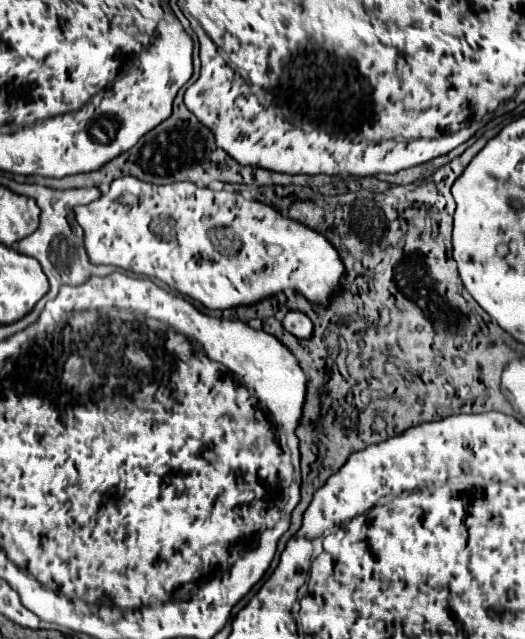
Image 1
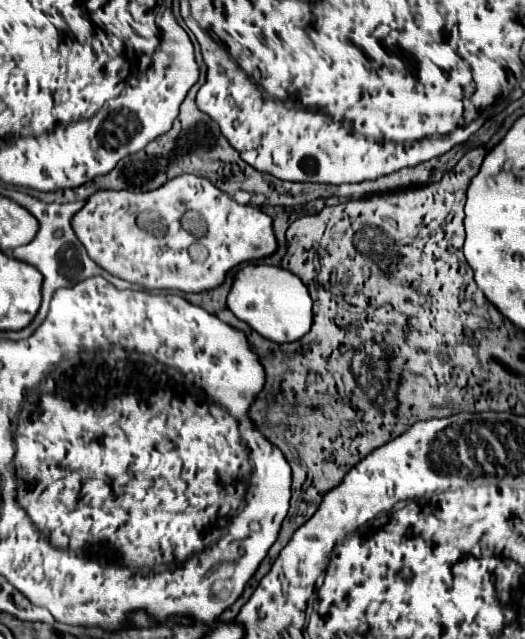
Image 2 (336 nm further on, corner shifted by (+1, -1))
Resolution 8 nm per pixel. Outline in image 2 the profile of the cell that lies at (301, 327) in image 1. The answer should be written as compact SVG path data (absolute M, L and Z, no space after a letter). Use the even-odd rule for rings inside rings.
M246 265L236 273L228 295L228 309L254 331L274 343L290 343L304 337L312 327L312 299L306 285L294 273L272 265Z

